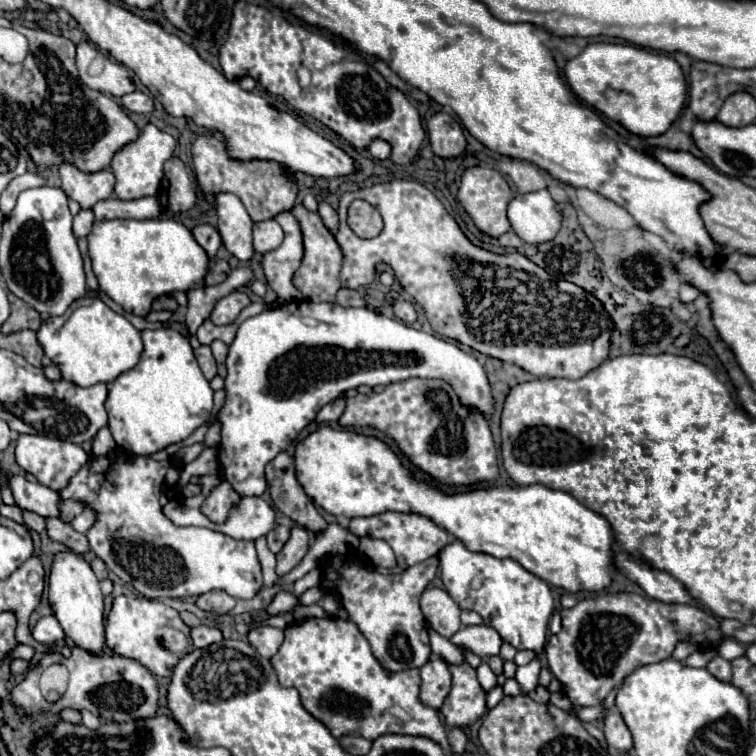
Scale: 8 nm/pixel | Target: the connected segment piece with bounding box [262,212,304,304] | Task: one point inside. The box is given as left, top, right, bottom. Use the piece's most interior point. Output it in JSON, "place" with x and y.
{"place":[279,265]}

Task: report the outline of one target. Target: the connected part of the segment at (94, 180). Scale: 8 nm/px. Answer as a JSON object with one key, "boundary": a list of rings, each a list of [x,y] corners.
{"boundary":[[[58,164],[56,170],[62,190],[68,198],[76,200],[80,208],[92,208],[98,200],[110,198],[114,190],[114,174],[110,170],[80,172],[74,164]]]}

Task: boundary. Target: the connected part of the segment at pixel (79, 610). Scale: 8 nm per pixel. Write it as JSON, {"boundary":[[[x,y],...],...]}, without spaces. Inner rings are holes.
{"boundary":[[[62,552],[54,558],[50,574],[50,604],[64,634],[82,650],[102,656],[106,650],[106,626],[104,626],[104,596],[100,582],[94,576],[90,564],[74,552]]]}

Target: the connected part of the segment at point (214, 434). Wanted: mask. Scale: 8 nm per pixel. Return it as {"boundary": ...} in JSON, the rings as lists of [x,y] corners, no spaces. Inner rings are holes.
{"boundary":[[[212,424],[204,436],[204,446],[206,448],[216,448],[220,442],[220,426],[218,424]]]}

